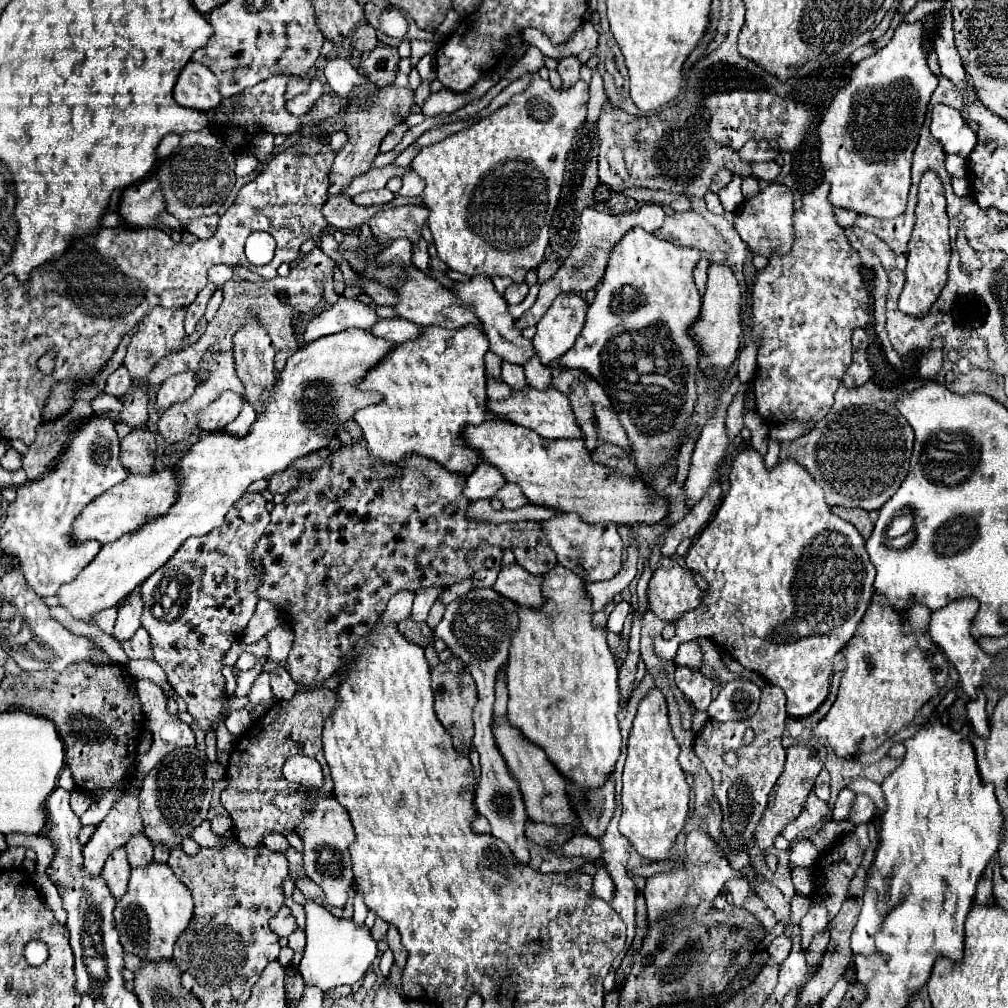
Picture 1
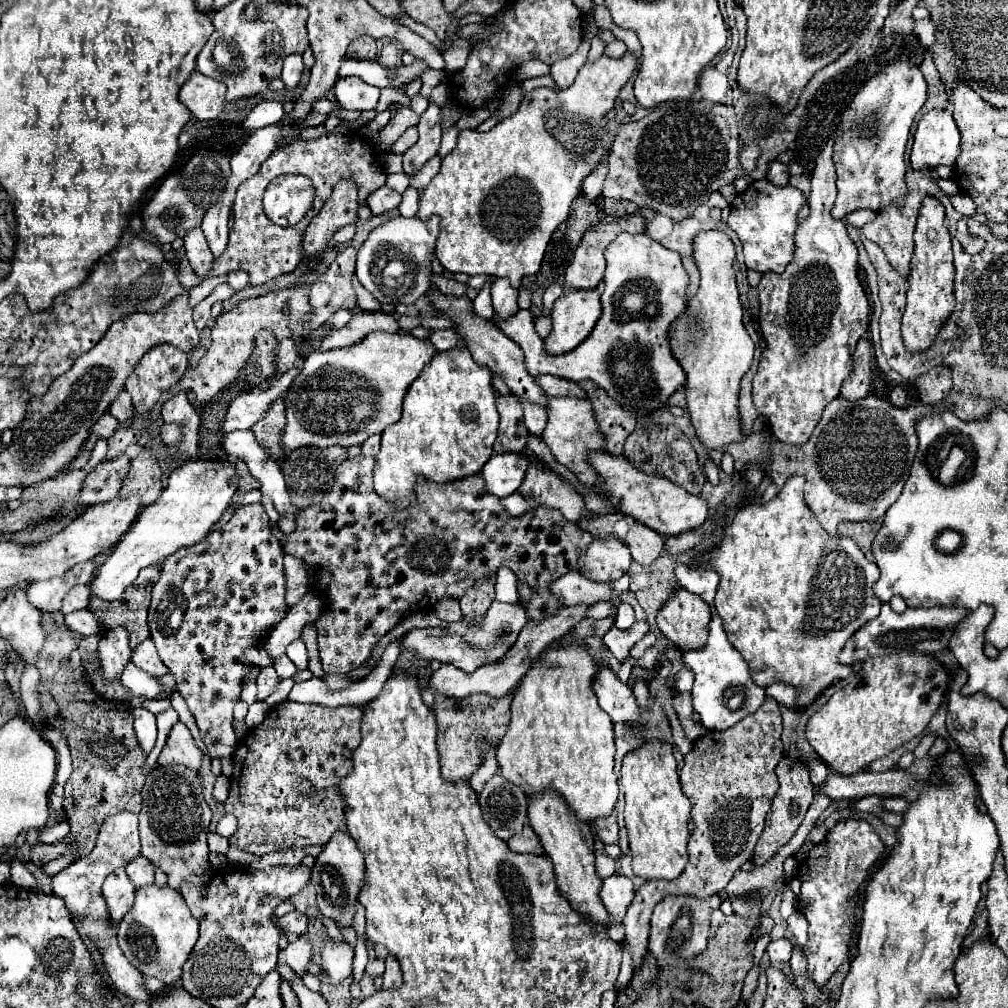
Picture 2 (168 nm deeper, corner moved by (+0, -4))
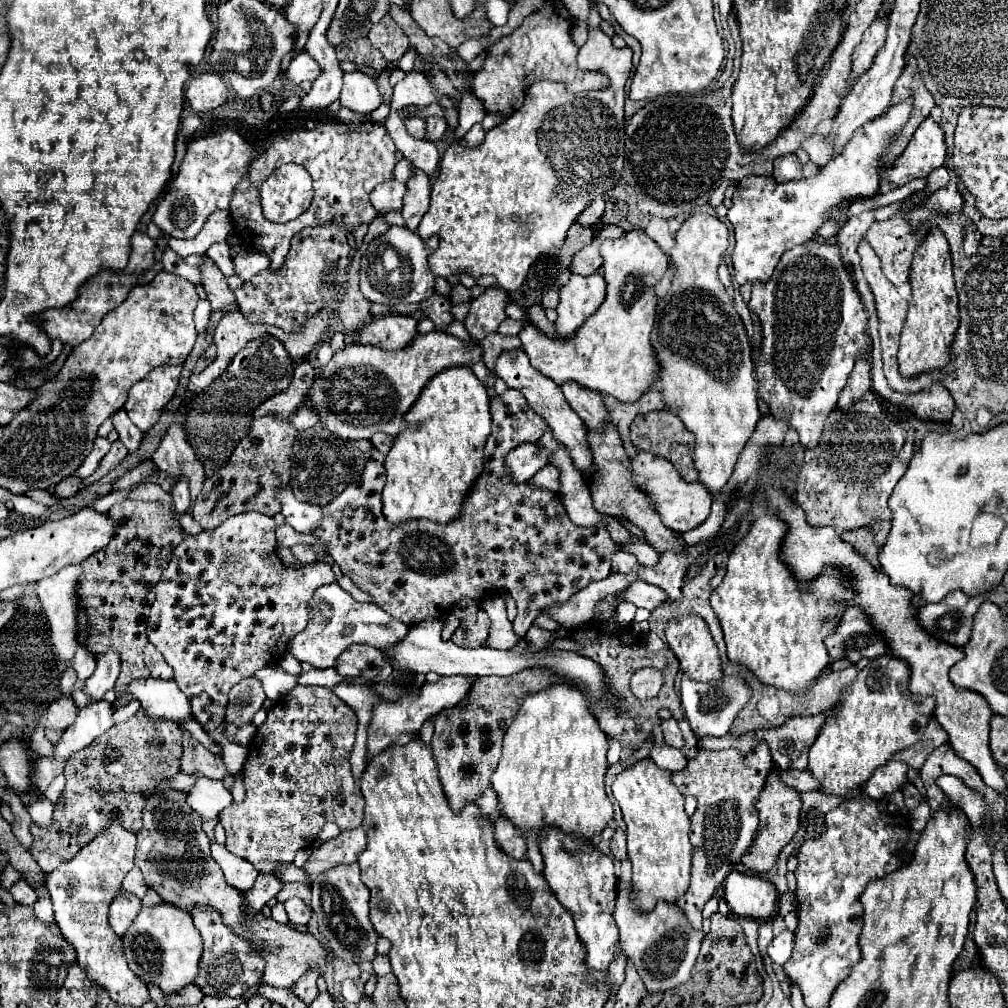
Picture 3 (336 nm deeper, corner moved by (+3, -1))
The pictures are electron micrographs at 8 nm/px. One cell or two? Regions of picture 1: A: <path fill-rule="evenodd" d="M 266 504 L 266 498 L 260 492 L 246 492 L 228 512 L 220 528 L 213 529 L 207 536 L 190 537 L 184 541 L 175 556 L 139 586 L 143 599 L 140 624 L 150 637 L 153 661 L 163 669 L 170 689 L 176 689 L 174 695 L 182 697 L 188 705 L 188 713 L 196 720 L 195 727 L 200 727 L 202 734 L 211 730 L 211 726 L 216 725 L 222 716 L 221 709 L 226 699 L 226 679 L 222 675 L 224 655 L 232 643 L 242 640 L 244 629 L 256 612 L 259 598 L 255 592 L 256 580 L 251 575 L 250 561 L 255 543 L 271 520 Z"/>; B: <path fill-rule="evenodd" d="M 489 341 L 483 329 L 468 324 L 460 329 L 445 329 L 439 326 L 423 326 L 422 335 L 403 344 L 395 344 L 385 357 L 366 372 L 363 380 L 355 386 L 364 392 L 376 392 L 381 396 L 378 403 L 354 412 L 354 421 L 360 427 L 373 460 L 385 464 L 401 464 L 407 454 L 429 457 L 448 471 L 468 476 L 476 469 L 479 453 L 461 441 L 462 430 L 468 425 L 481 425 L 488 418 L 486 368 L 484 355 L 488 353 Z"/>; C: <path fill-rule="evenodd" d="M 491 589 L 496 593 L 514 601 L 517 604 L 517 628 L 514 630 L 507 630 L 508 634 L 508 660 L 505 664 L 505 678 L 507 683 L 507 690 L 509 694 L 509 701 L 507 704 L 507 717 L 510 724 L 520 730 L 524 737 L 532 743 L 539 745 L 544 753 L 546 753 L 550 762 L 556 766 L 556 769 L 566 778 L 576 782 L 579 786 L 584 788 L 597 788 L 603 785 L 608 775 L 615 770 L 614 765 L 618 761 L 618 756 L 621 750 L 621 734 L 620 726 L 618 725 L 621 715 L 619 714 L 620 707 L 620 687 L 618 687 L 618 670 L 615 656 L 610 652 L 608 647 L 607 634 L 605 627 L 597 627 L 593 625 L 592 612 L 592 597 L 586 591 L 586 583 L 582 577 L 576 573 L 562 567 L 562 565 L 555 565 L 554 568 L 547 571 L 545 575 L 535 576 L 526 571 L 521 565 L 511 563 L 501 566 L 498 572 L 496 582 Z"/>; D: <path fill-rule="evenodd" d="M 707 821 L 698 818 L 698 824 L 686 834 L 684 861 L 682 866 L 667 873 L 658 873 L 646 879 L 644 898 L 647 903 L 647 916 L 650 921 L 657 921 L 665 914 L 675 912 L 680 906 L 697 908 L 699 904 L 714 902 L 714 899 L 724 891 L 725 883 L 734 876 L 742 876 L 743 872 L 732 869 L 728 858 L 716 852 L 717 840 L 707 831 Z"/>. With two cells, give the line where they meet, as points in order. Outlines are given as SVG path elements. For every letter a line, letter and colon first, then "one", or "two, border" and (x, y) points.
A: one
B: one
C: two, border (541, 575), (540, 592), (542, 603), (533, 606), (526, 604), (517, 605)
D: one

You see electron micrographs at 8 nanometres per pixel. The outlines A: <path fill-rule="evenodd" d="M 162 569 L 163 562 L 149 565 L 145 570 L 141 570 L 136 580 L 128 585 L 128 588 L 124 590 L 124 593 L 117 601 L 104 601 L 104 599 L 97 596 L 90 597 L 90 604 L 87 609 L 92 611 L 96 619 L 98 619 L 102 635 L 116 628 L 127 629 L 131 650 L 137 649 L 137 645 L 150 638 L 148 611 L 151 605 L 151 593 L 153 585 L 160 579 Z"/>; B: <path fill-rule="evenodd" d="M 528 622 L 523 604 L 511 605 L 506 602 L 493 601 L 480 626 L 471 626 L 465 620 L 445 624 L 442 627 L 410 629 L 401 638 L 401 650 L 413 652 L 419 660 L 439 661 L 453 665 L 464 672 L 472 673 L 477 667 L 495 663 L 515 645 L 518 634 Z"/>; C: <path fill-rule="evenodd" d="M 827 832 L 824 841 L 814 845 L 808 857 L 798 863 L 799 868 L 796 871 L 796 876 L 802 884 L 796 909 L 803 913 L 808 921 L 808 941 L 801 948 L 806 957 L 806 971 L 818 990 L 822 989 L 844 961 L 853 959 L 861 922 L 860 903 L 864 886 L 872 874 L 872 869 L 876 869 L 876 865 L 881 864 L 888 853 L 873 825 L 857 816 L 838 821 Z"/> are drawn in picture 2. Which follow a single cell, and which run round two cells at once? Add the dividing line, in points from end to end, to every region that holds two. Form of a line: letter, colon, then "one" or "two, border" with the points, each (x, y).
A: one
B: one
C: one

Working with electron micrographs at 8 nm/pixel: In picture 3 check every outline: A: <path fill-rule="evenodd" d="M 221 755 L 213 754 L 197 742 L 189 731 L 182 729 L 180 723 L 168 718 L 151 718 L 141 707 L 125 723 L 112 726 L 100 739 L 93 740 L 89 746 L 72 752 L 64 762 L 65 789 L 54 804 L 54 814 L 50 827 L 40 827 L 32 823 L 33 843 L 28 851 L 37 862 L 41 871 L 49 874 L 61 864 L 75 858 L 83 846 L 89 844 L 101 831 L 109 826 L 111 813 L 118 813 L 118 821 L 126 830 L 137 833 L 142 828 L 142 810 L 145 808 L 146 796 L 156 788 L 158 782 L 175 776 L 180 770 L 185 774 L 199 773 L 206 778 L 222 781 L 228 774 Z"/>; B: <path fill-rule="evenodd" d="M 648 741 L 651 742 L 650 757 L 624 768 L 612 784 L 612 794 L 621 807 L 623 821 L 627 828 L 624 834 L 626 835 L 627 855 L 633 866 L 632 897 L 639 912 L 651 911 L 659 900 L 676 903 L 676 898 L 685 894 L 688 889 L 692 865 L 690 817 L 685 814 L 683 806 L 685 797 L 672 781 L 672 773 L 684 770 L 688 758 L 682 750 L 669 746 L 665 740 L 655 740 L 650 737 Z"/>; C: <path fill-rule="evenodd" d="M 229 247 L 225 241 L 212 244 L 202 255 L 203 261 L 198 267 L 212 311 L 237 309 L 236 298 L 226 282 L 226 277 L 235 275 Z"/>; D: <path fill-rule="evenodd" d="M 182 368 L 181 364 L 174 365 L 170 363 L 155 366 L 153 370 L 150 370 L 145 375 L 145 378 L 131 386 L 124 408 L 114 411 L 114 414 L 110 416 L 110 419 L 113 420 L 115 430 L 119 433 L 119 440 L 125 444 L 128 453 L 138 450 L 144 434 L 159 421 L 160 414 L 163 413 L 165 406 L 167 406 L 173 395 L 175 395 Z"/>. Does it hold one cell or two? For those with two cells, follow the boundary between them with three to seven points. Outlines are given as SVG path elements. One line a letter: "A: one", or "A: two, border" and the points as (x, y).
A: two, border (182, 729), (181, 752), (178, 759), (180, 769)
B: two, border (650, 756), (659, 767), (667, 769), (671, 773)
C: two, border (206, 253), (216, 265), (225, 277)
D: two, border (124, 408), (128, 417), (144, 433)

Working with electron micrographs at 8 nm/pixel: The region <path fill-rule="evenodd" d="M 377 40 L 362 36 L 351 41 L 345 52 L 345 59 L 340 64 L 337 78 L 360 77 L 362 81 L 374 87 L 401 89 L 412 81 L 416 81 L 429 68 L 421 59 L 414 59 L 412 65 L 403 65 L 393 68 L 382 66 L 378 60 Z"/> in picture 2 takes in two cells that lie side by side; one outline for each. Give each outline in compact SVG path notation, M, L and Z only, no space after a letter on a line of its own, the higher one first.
M358 37L348 45L345 57L359 60L377 60L377 42L372 37Z
M345 57L340 64L340 69L337 78L344 77L360 77L362 81L374 85L374 87L401 89L412 81L416 81L424 71L429 68L421 59L414 59L412 65L403 65L393 68L382 66L378 60L359 60Z

